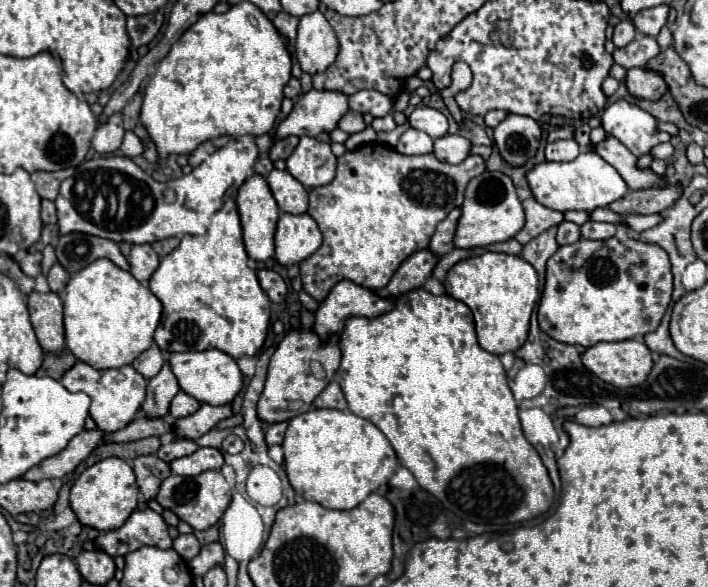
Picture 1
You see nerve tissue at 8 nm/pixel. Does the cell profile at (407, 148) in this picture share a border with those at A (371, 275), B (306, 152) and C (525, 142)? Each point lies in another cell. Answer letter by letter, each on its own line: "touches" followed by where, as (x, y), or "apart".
A: touches (411, 155)
B: apart
C: apart

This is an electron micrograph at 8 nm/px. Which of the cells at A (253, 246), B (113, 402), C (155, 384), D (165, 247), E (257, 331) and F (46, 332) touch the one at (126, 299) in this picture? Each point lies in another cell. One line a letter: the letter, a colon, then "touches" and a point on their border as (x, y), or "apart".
A: apart
B: touches (102, 369)
C: apart
D: apart
E: touches (161, 312)
F: touches (63, 321)

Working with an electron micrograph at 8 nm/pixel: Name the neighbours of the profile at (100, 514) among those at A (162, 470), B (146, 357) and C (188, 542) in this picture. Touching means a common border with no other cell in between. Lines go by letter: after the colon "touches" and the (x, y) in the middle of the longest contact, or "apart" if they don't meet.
A: touches (135, 479)
B: apart
C: apart

